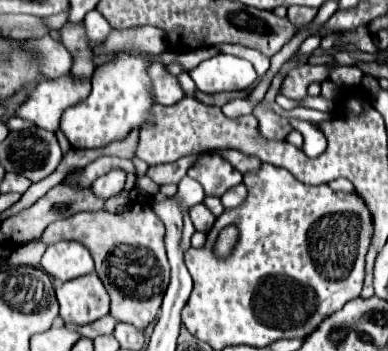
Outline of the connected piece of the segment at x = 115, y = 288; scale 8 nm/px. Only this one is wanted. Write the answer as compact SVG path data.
M135 202L125 214L79 212L65 220L57 220L45 228L41 238L33 242L55 244L61 240L77 240L93 252L95 270L111 298L109 314L117 322L133 324L145 330L157 316L165 288L169 284L169 264L165 252L165 226L155 216L151 202Z

